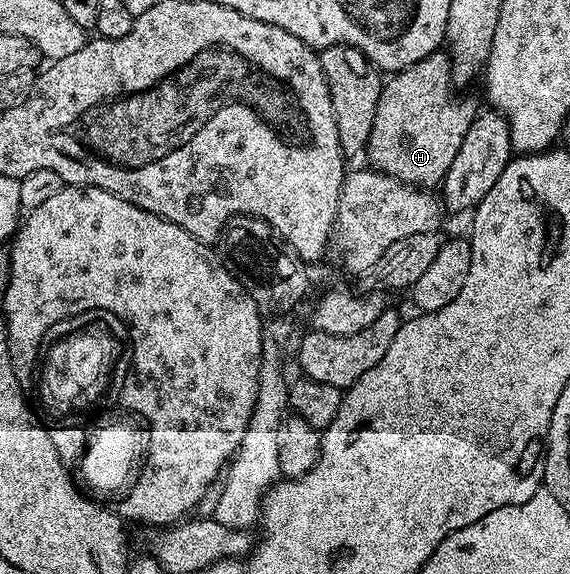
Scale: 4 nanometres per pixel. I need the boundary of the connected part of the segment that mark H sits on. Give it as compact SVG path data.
M443 49L392 74L383 84L377 113L373 117L373 129L365 152L365 159L371 162L368 164L383 175L413 187L438 188L477 114L473 100L458 99L455 94L451 61Z

